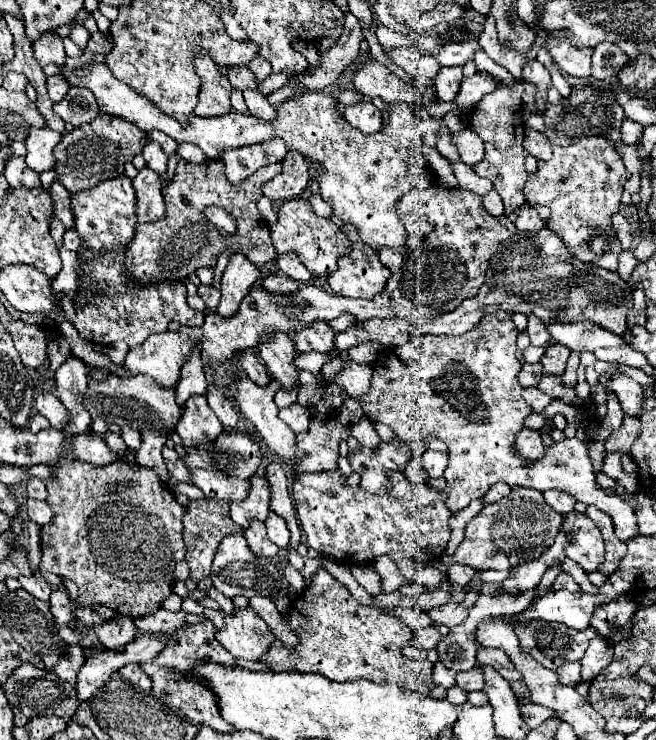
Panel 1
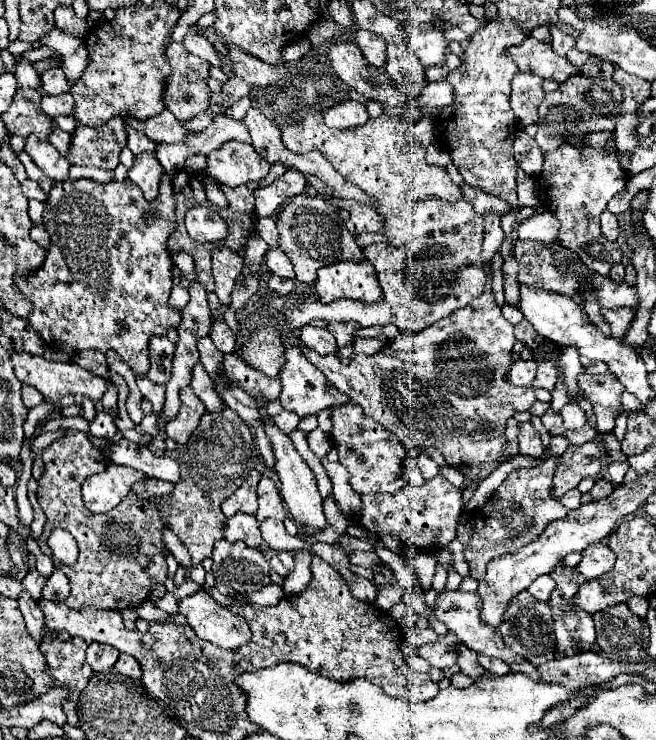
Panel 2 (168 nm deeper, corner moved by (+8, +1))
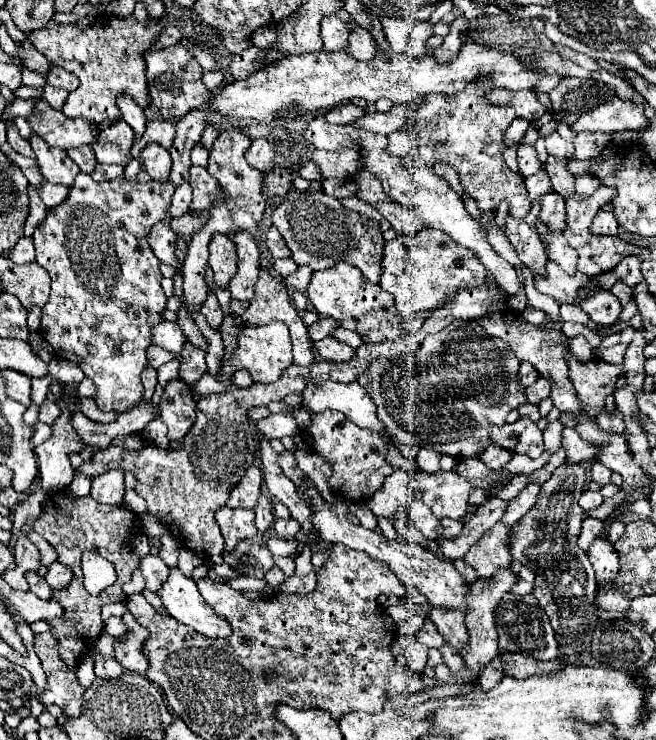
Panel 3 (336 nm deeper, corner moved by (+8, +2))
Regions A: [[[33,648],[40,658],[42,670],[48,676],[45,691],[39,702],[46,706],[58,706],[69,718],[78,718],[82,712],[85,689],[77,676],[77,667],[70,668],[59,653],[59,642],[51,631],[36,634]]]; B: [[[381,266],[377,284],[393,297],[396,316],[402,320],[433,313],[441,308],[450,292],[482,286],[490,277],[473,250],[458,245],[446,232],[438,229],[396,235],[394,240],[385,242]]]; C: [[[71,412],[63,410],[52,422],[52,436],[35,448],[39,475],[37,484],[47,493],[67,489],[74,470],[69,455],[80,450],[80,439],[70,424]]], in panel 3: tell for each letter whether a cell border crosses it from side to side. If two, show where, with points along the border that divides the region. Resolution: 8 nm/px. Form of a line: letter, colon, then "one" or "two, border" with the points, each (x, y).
A: one
B: one
C: one

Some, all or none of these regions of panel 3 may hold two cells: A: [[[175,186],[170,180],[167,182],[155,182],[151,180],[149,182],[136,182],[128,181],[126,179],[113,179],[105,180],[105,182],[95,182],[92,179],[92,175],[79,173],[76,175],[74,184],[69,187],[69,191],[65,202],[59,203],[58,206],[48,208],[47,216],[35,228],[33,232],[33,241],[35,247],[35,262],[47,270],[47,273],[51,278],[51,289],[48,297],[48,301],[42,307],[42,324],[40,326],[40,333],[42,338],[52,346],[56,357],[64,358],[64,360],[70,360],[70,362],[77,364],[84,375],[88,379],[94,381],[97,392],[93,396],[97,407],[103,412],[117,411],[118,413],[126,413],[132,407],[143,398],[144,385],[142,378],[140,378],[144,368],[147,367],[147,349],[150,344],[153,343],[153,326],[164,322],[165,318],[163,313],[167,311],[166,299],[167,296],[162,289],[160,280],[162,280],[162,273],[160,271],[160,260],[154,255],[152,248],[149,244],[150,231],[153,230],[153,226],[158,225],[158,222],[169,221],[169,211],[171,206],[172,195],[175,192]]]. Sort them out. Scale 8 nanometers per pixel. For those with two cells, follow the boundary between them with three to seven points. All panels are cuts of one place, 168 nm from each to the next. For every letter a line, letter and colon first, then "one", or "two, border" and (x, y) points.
A: one

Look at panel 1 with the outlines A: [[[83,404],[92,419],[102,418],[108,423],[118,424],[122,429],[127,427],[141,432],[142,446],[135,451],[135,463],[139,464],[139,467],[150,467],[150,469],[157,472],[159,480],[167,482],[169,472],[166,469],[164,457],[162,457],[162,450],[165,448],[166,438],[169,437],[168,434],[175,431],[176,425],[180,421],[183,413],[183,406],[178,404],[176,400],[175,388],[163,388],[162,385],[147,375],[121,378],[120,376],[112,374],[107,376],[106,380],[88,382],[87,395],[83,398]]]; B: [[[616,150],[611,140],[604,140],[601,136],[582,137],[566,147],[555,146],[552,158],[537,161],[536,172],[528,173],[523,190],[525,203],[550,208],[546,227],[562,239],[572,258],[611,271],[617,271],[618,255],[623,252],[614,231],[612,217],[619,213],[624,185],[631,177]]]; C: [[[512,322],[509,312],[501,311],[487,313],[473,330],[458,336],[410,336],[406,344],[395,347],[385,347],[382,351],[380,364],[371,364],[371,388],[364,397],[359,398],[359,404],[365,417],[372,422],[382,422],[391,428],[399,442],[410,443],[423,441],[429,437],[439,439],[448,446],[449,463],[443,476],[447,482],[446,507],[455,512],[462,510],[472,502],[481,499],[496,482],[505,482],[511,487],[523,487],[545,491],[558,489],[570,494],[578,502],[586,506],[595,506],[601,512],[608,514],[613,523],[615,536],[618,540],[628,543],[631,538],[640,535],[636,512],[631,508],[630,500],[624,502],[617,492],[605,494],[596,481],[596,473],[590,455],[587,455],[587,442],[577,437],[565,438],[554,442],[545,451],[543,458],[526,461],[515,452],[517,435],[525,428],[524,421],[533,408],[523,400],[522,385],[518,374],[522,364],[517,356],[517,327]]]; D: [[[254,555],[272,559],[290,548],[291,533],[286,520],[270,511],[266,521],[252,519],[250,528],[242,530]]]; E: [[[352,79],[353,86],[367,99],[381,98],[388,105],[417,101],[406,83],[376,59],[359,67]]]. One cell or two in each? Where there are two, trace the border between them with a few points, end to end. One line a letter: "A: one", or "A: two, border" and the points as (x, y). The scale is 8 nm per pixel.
A: two, border (141, 432), (144, 429), (153, 429), (167, 434)
B: one
C: one
D: two, border (264, 522), (267, 536), (282, 550)
E: one

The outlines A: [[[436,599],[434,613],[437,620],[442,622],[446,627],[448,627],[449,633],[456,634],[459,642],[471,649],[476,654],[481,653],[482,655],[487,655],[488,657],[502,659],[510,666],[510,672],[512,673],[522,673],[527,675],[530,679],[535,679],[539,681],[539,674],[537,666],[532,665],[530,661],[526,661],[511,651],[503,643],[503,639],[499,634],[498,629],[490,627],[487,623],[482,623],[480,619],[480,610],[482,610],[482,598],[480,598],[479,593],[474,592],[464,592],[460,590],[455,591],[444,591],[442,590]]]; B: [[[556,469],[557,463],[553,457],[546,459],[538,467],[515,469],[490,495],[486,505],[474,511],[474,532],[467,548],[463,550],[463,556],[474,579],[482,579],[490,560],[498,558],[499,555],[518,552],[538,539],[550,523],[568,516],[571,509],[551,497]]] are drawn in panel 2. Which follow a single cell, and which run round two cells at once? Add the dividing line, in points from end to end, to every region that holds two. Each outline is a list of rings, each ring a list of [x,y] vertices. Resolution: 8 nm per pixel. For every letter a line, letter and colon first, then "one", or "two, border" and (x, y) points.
A: one
B: one

